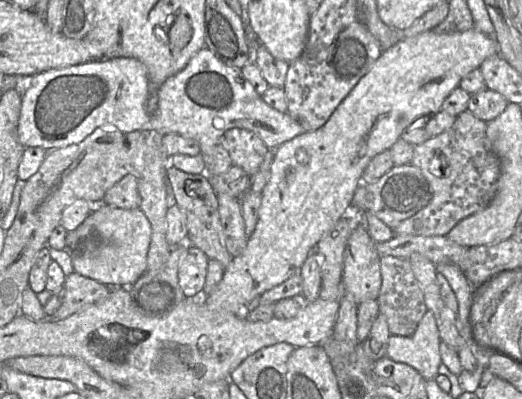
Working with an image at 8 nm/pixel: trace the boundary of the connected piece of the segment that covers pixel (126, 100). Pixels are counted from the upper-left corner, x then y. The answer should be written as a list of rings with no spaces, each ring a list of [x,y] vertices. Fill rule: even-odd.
[[[207,47],[158,88],[153,112],[148,110],[149,96],[147,69],[136,58],[91,60],[47,70],[32,76],[25,86],[17,136],[25,148],[42,147],[52,151],[80,143],[100,127],[115,127],[123,132],[175,133],[197,141],[206,174],[211,175],[209,170],[214,148],[228,129],[252,131],[271,150],[305,132],[287,112],[279,112],[269,106],[240,69],[224,64]]]

